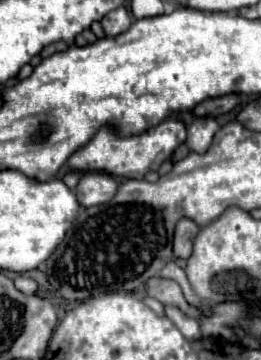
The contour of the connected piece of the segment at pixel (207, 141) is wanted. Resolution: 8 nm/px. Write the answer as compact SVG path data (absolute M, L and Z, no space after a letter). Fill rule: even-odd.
M194 118L192 124L188 126L188 138L186 138L186 146L192 152L206 152L208 146L212 144L214 134L218 132L218 122L214 118Z

